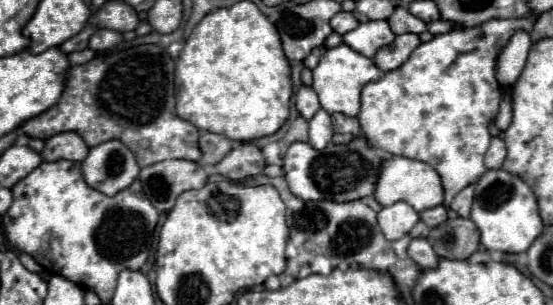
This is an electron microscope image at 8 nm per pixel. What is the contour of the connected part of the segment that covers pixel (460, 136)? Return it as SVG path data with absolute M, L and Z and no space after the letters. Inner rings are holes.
M535 17L487 21L479 27L435 35L429 43L421 43L401 67L387 71L381 79L367 83L361 91L359 123L367 141L385 153L429 163L441 175L445 189L445 207L461 189L475 183L487 171L483 165L483 155L489 149L491 141L489 123L497 117L501 101L501 89L495 79L497 53L517 29L531 31L533 23Z

